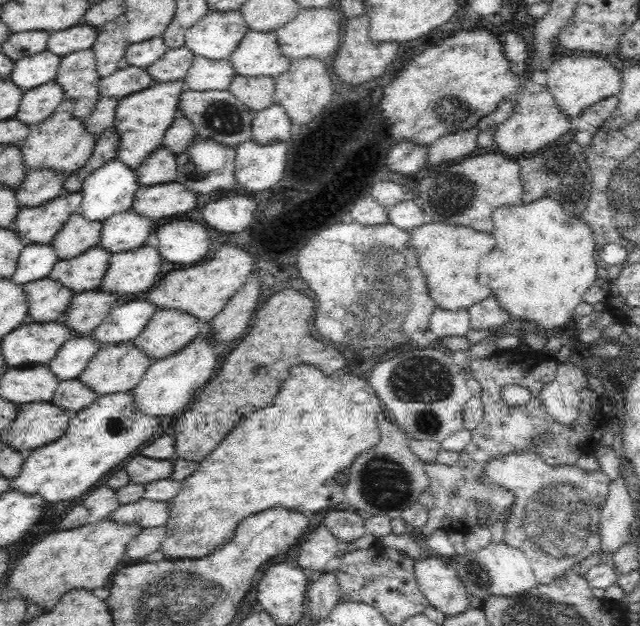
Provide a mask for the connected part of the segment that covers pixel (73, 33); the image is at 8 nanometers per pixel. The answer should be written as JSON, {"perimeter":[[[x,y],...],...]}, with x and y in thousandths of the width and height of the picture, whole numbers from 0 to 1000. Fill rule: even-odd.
{"perimeter":[[[138,37],[78,51],[75,81],[100,91],[103,86],[145,75],[155,45]]]}

